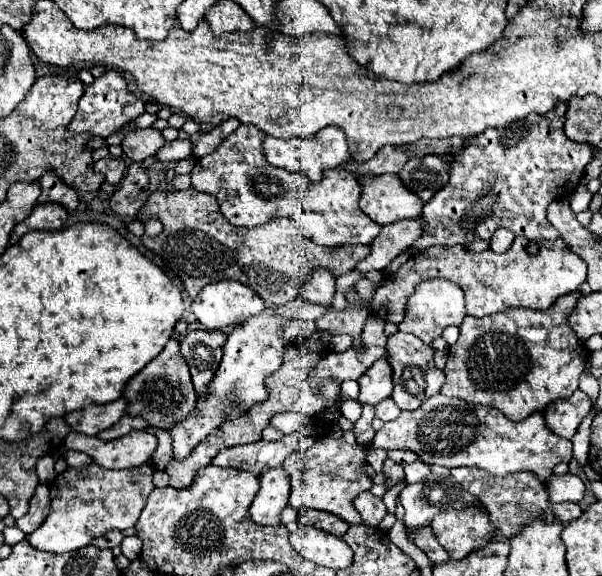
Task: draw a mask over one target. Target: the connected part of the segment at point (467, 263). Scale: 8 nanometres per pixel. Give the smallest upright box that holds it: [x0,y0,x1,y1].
[346,237,586,323]

